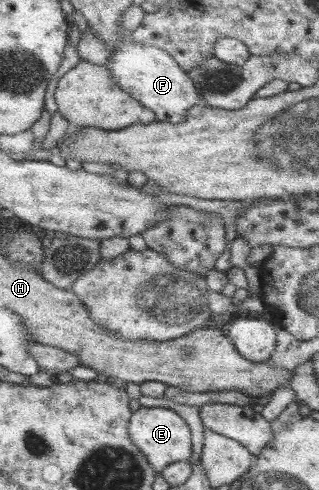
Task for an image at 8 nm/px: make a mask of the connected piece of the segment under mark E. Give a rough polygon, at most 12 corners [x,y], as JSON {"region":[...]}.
{"region":[[140,407],[129,439],[156,474],[190,462],[191,432],[172,409]]}

